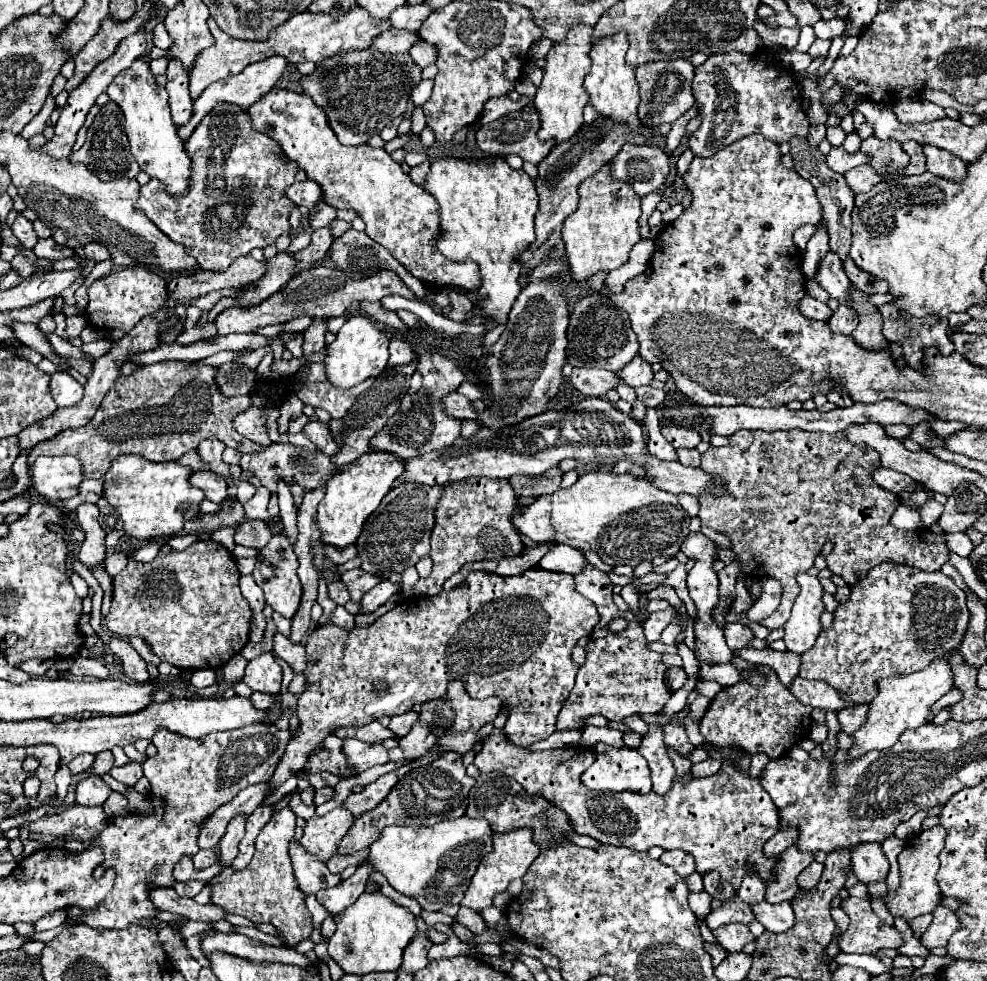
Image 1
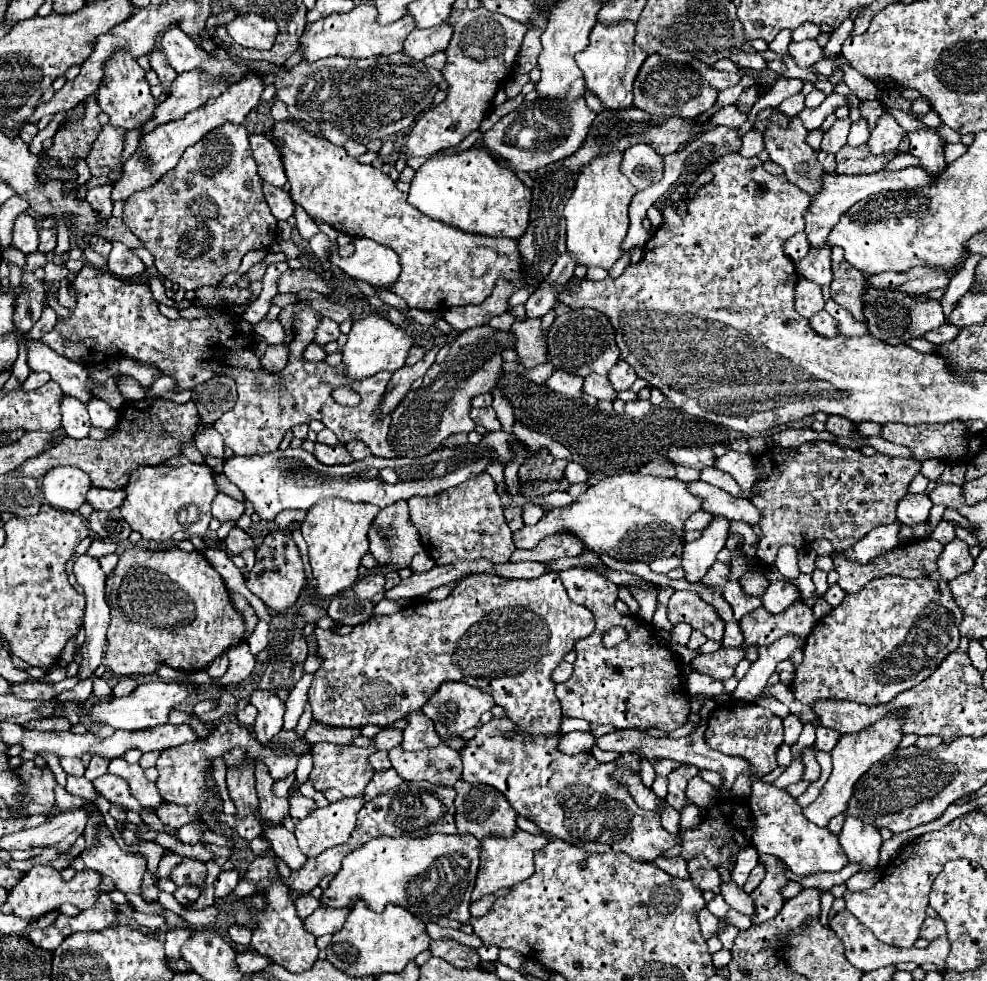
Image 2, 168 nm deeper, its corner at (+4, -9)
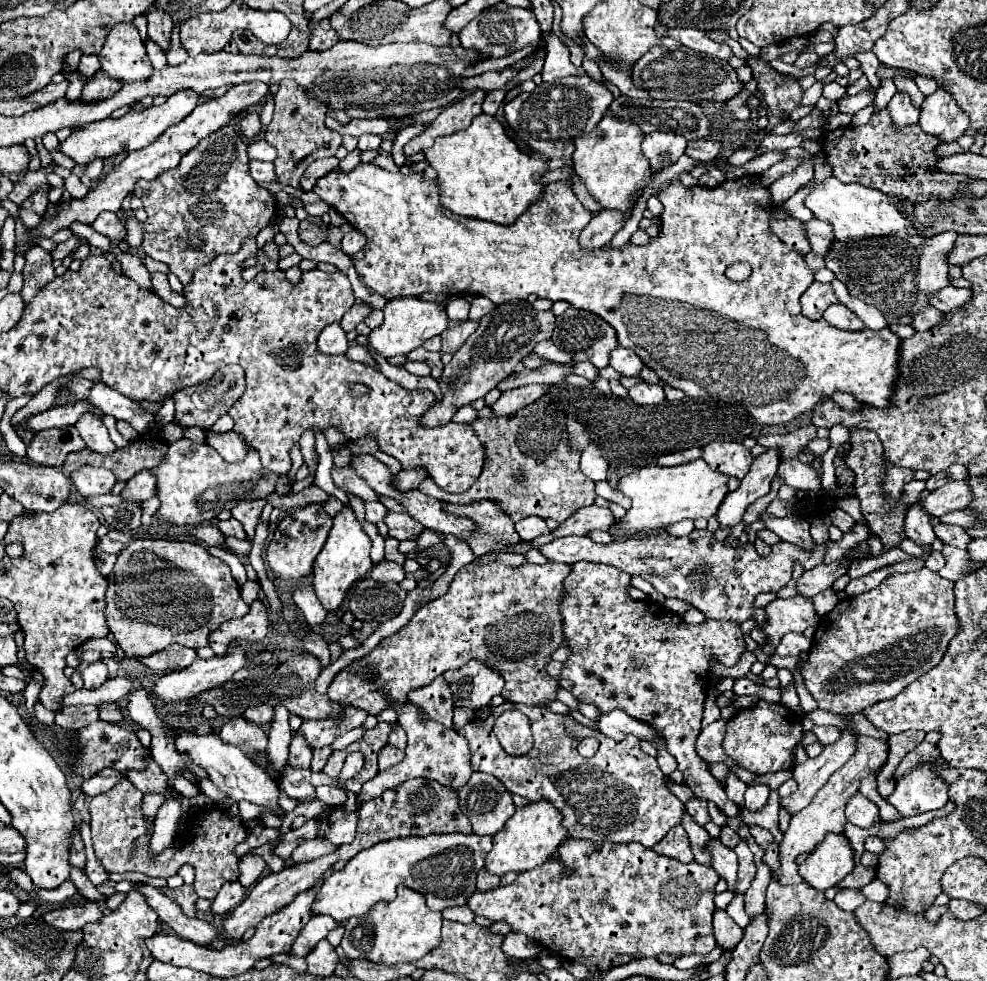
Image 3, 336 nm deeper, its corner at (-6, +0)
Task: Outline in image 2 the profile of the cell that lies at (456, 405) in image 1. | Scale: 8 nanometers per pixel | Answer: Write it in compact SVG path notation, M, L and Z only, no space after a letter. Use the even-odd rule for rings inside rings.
M485 407L485 409L471 409L471 419L477 423L477 425L483 425L487 431L499 431L501 429L501 423L497 421L495 417L495 411L491 407Z

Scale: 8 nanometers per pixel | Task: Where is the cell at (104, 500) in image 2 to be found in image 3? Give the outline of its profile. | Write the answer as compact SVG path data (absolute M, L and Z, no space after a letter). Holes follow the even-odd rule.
M141 470L137 472L121 492L123 498L127 500L149 500L155 496L155 476L151 470Z

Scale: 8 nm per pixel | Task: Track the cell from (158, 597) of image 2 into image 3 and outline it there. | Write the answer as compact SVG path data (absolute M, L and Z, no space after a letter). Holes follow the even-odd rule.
M135 540L121 550L107 580L107 626L129 658L151 656L171 644L195 650L209 646L209 634L221 622L249 612L229 566L195 542Z

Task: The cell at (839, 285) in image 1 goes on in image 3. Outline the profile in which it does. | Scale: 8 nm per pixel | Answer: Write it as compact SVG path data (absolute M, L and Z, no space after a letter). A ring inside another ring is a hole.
M809 220L809 222L805 222L805 232L807 232L807 240L811 244L811 250L815 254L825 256L833 244L833 228L823 220Z

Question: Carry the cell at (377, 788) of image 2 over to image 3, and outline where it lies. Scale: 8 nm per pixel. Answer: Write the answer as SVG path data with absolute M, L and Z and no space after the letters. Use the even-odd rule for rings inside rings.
M385 746L379 754L379 770L387 770L391 768L393 764L399 764L403 760L403 750L395 748L395 746Z

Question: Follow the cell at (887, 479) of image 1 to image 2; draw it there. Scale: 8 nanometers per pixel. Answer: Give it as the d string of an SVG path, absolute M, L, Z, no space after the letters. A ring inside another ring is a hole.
M907 493L899 499L899 505L897 505L897 519L903 523L903 525L917 525L921 521L925 521L929 517L929 509L933 507L931 499L925 495L925 493Z

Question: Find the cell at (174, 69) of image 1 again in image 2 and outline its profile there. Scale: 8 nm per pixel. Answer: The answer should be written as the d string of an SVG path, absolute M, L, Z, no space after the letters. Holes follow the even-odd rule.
M159 49L153 51L153 53L149 55L149 59L151 59L151 67L153 67L153 71L159 75L161 85L167 89L167 95L169 95L169 91L171 91L175 79L177 79L177 71L167 63L165 55L163 55Z

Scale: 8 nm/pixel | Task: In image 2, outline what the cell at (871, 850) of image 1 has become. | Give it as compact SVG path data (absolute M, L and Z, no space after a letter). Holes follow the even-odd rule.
M847 815L839 833L841 847L851 863L857 863L861 871L873 871L879 865L881 835L873 825L865 825L861 819Z

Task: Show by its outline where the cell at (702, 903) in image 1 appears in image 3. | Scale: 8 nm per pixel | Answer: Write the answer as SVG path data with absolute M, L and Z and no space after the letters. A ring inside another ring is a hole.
M717 910L713 916L713 934L717 946L723 952L733 952L743 938L743 928L737 926L735 920L725 910Z

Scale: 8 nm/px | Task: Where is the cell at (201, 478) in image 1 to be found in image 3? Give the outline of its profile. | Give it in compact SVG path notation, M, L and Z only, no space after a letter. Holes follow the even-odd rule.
M243 500L243 502L239 502L231 510L233 512L233 518L243 524L245 534L247 534L247 540L253 540L253 536L255 536L255 526L259 522L259 516L261 516L263 506L265 506L263 500Z

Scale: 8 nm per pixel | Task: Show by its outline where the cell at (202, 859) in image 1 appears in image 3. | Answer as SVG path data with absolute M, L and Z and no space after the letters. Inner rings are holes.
M181 886L177 890L169 890L167 892L179 906L181 910L187 914L187 916L195 916L195 902L197 902L197 894L191 886Z

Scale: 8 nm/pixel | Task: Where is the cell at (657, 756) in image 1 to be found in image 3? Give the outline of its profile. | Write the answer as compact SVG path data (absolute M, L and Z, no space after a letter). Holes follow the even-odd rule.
M675 826L661 842L657 842L653 846L653 850L657 854L675 858L679 862L693 862L693 852L691 852L689 838L687 838L687 832L683 830L683 826Z

